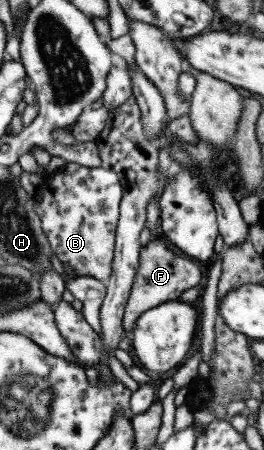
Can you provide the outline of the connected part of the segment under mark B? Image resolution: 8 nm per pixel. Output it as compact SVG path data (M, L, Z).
M66 161L62 168L43 179L33 199L41 228L64 266L70 266L77 277L92 277L106 283L112 269L122 199L122 184L117 173L101 165L84 167L80 161Z

